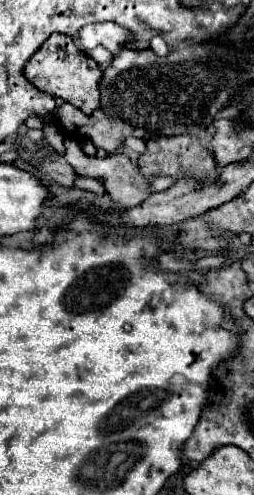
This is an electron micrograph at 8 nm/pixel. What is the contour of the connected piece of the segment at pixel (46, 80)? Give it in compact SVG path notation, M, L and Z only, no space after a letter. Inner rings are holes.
M59 33L51 35L39 47L39 51L31 55L31 59L25 65L25 77L39 91L53 95L53 97L61 97L63 101L83 109L87 115L91 115L91 111L99 107L99 91L97 91L99 73L101 73L101 67L91 57L87 57L83 51L79 51L79 47L75 47L71 37L59 35Z

